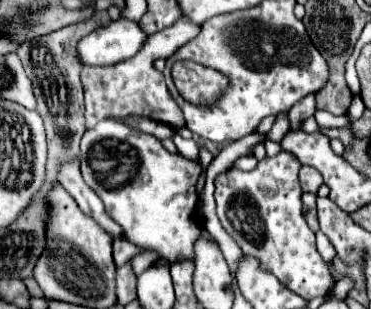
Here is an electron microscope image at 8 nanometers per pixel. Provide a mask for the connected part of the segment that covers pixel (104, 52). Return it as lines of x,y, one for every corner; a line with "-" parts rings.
117,19
107,27
99,27
97,31
85,35
77,43
77,59
83,67
113,65
133,57
141,49
145,37
147,35
139,29
139,23

